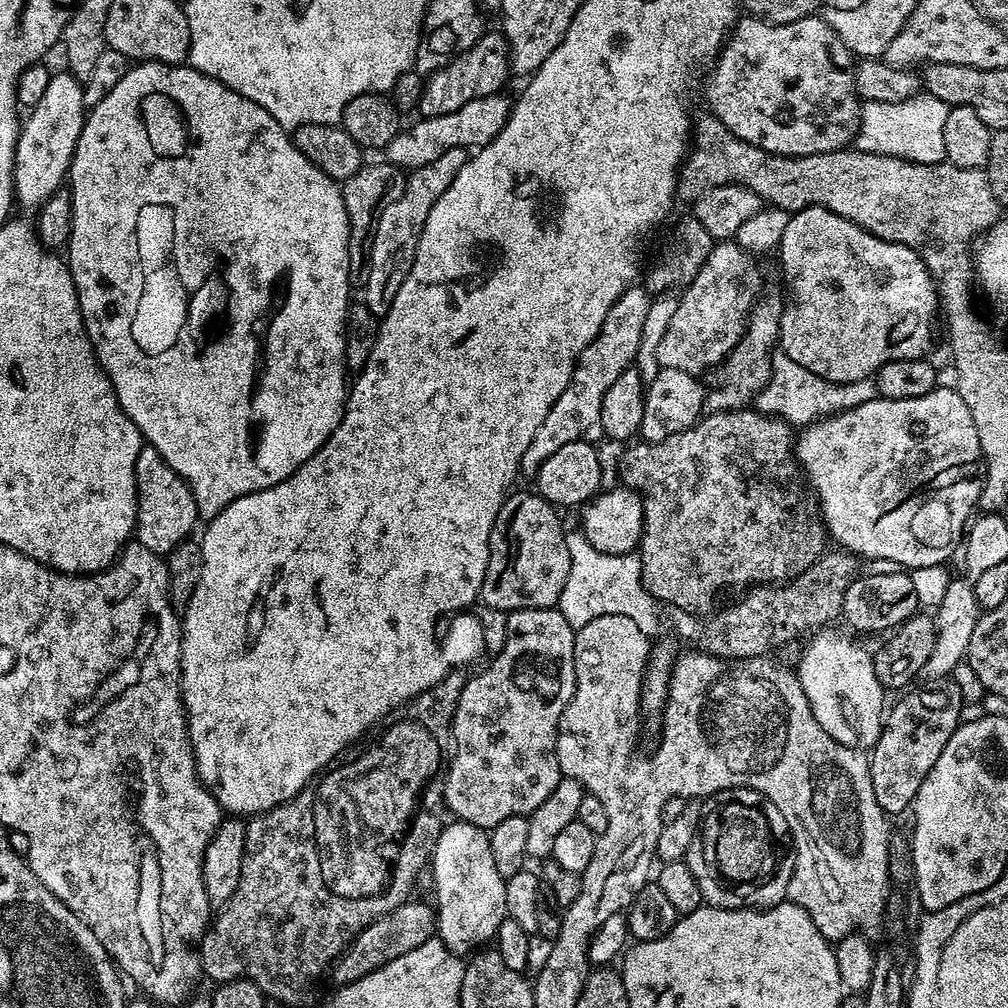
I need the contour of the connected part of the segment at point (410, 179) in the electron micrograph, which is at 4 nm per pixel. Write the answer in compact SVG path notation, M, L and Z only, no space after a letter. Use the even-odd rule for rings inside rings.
M467 148L446 150L442 158L430 162L430 166L411 169L407 173L402 190L402 198L398 202L390 202L386 210L382 210L380 221L374 234L372 261L370 262L370 282L362 289L362 302L377 318L383 318L392 308L394 294L398 294L398 286L406 282L410 274L410 266L414 266L414 254L418 250L418 238L422 234L422 226L426 218L430 218L430 210L434 210L434 202L446 194L446 186L458 178L458 170L466 166L470 155Z

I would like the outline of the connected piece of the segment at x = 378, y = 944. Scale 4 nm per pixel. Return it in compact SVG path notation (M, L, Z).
M406 902L390 914L386 914L381 920L370 922L366 930L362 930L345 948L344 953L331 965L330 977L336 986L353 984L358 978L366 978L366 974L374 974L386 962L394 962L394 958L402 958L402 954L410 954L422 946L422 942L433 939L436 936L436 908L431 903L412 904Z

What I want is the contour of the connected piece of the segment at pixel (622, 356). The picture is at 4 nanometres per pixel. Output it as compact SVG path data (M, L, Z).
M629 286L621 294L618 302L610 308L610 314L606 314L606 322L602 322L599 334L582 350L582 354L576 359L576 369L572 380L566 390L550 406L550 414L546 414L546 422L538 426L538 434L534 434L534 442L526 446L526 454L522 454L520 472L528 475L528 478L535 477L537 470L558 450L566 446L566 442L575 440L586 440L596 442L604 436L602 430L602 398L610 385L618 379L635 361L638 354L638 342L642 342L642 326L646 319L646 310L650 310L652 300L647 287Z

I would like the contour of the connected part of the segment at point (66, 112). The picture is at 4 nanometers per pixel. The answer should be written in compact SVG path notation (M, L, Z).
M67 70L53 71L50 86L46 86L44 97L38 101L38 106L31 109L23 117L20 126L20 137L16 143L16 165L12 171L14 185L14 200L24 208L39 209L41 204L52 197L55 192L61 191L68 175L68 168L72 165L72 155L76 149L78 138L84 129L86 107L83 102L84 84L75 80Z

